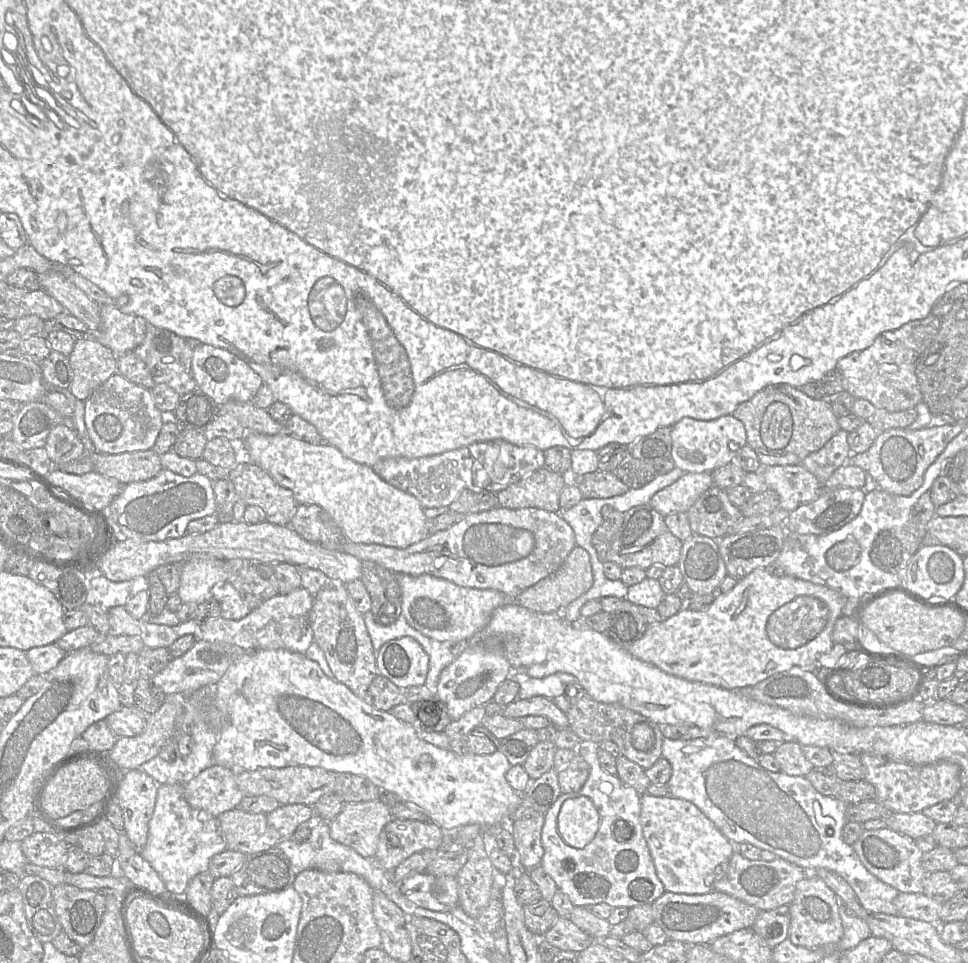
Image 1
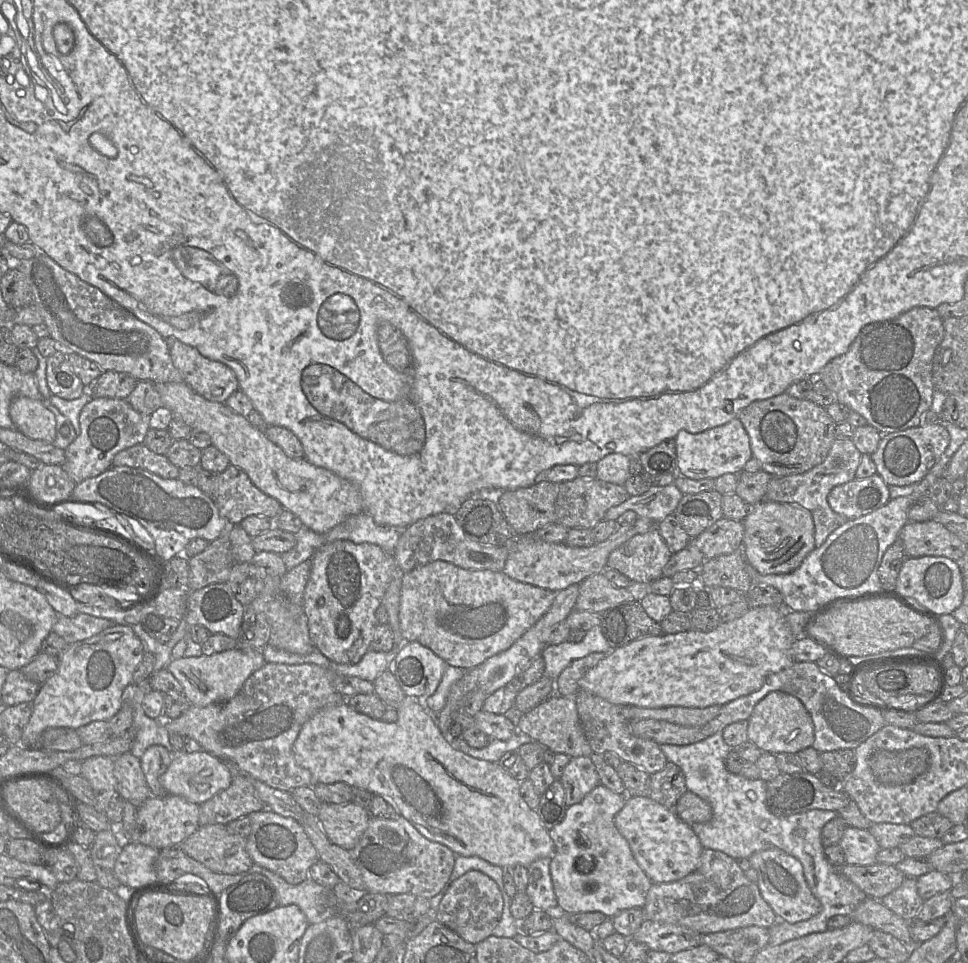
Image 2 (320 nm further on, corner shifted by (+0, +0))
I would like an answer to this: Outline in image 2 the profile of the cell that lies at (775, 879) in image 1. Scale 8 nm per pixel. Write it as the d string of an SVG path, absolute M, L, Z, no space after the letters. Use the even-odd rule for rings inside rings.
M704 849L698 868L670 883L652 883L643 907L644 920L687 927L699 934L724 932L748 926L770 928L776 914L764 901L757 883L751 882L737 861L721 851Z

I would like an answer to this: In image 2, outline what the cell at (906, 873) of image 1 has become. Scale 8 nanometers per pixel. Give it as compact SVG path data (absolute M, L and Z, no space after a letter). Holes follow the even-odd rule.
M846 827L838 845L841 847L845 864L868 866L877 863L877 854L881 850L876 839L868 830Z

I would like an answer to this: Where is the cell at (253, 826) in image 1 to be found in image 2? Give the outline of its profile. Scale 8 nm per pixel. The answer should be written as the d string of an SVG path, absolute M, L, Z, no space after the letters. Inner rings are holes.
M212 824L200 826L179 846L184 853L202 863L208 869L221 874L247 874L254 862L246 850L246 838L231 833L226 825Z

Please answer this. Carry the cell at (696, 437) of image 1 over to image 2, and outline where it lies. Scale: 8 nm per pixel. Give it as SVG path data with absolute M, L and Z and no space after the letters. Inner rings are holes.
M738 418L700 433L680 430L675 437L677 475L693 480L716 479L728 474L740 474L752 457L749 436Z

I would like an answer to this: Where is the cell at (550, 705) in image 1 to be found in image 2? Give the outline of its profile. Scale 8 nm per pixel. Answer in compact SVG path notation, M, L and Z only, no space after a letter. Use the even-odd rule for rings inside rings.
M553 694L533 709L523 713L517 724L517 730L543 744L554 753L563 753L569 757L590 757L593 751L587 741L579 720L575 696Z

